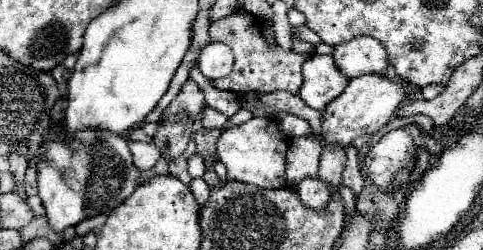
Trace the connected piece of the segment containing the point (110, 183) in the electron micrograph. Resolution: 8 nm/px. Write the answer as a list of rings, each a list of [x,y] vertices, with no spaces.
[[[50,132],[44,156],[38,162],[38,196],[46,208],[50,228],[60,234],[68,226],[76,226],[86,218],[98,216],[120,206],[140,184],[142,170],[134,166],[126,140],[116,134],[82,132],[74,138],[74,146],[66,146],[62,136]]]

